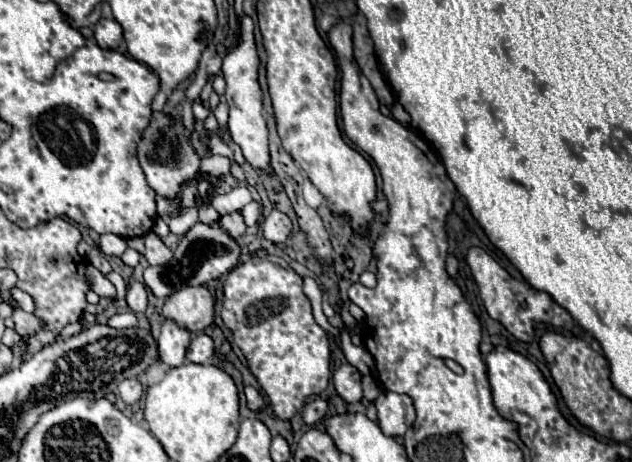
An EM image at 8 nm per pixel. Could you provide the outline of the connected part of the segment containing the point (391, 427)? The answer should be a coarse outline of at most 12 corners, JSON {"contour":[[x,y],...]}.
{"contour":[[381,391],[379,427],[401,437],[415,421],[409,395]]}

